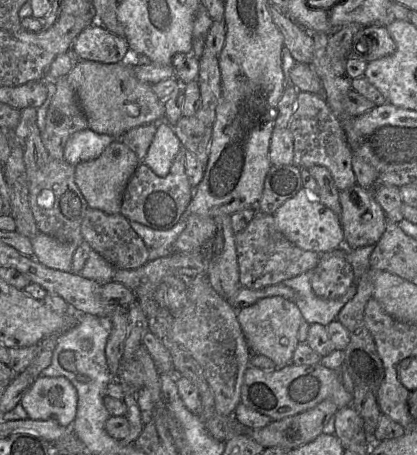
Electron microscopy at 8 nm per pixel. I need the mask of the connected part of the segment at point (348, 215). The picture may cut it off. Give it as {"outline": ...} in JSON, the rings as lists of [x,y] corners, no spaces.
{"outline":[[[354,184],[340,191],[340,224],[344,248],[375,245],[385,231],[387,217],[374,197],[374,190]]]}

